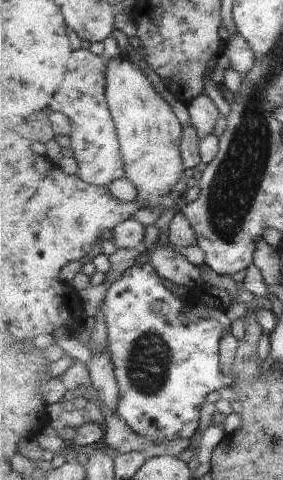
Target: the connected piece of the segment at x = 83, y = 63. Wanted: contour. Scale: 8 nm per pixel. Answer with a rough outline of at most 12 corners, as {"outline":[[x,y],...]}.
{"outline":[[71,52],[51,104],[71,120],[78,175],[126,177],[106,61]]}

